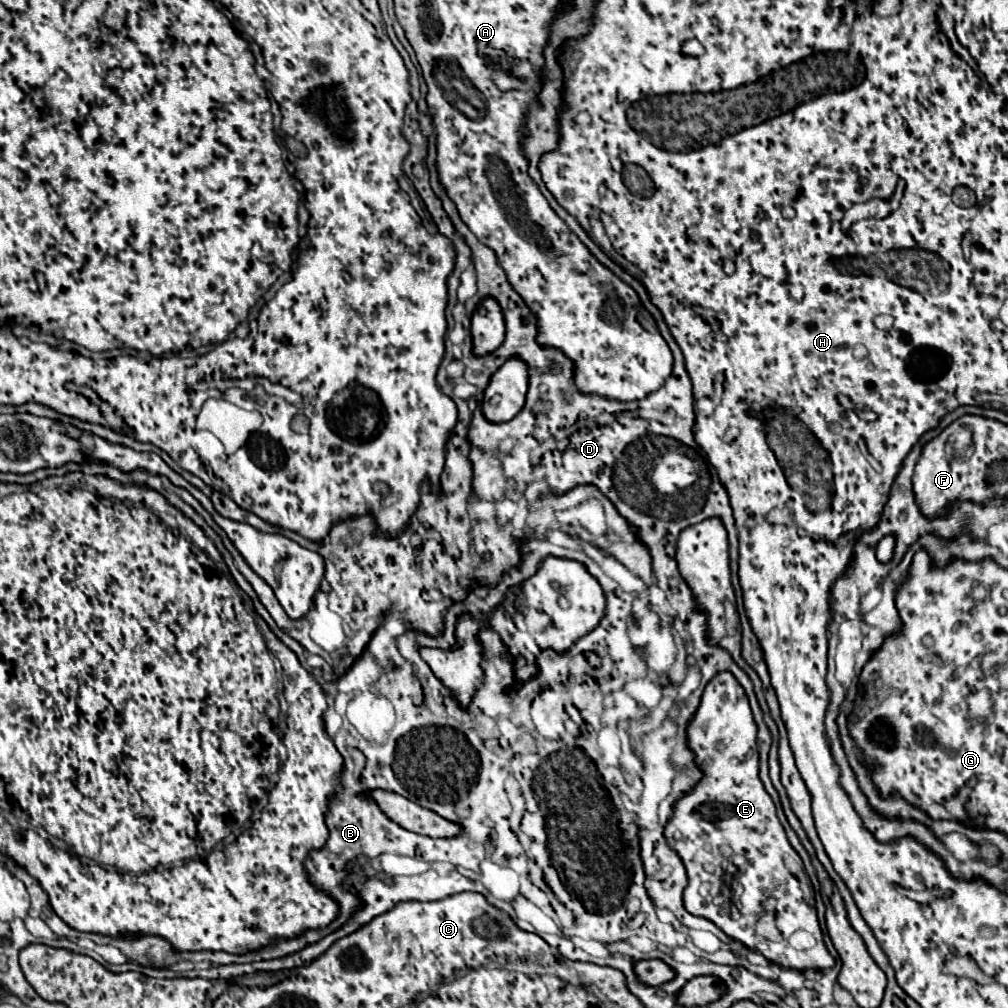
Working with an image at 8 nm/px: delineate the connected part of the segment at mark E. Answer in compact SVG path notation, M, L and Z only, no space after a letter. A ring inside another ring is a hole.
M729 671L717 673L705 685L705 691L701 695L701 703L687 725L687 747L693 751L695 763L701 769L703 777L689 793L685 793L675 803L673 815L667 821L665 831L663 831L665 839L669 839L669 847L673 847L673 851L677 851L677 855L681 855L681 861L685 863L685 869L687 869L689 883L685 887L683 905L691 915L709 919L725 935L729 935L735 941L741 941L751 951L761 953L771 963L777 963L781 967L789 967L789 969L797 969L797 971L831 969L835 965L835 959L829 955L829 951L823 943L823 933L819 929L815 907L811 905L811 901L805 899L799 879L785 865L785 859L795 859L799 863L799 855L789 845L783 825L779 823L779 819L775 815L775 805L759 779L759 755L757 755L757 741L755 739L757 739L757 727L755 727L743 687L737 683L737 679ZM721 845L729 845L733 849L733 855L745 857L745 863L747 863L747 871L741 877L741 881L743 881L745 889L749 889L749 891L743 897L739 897L739 901L731 899L733 907L729 901L725 907L719 907L713 903L715 895L721 895L721 887L723 887L723 877L721 877L723 873L715 865L717 849ZM767 897L775 897L775 901L777 901L775 903L775 919L777 919L777 929L783 935L783 941L779 941L779 943L767 941L755 933L757 919L761 915L765 915L763 903Z

